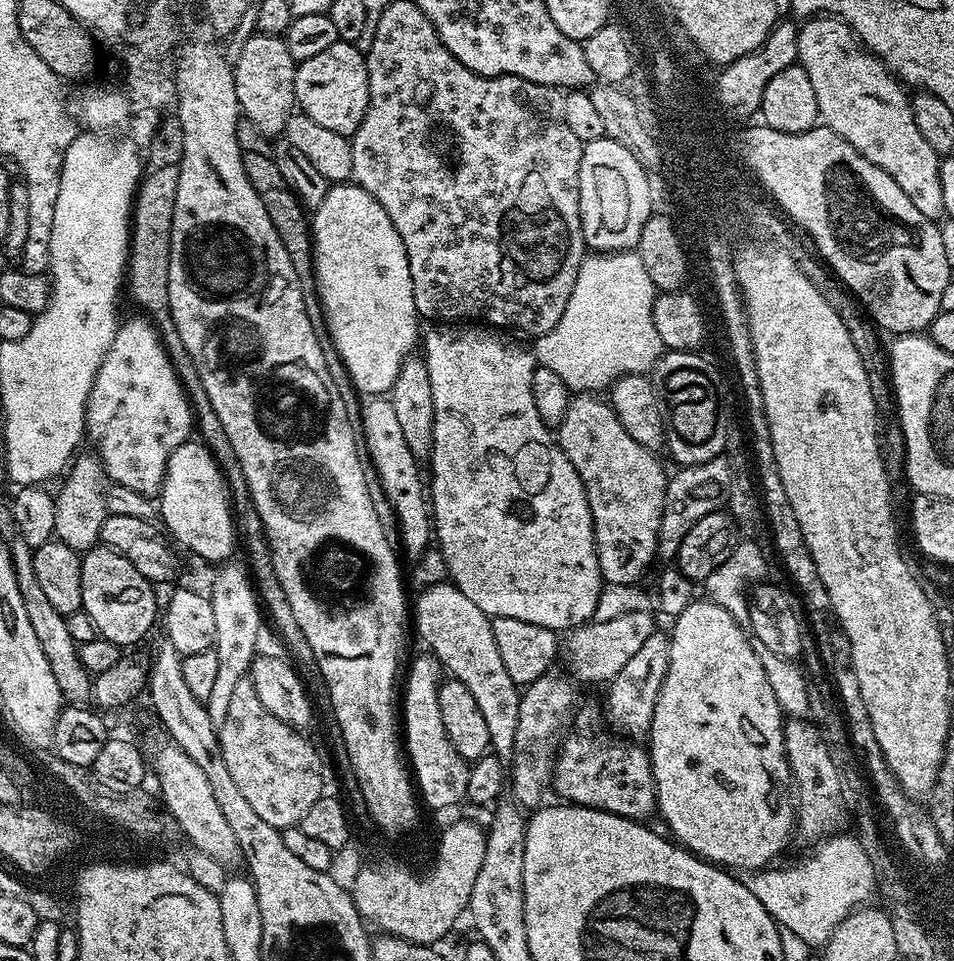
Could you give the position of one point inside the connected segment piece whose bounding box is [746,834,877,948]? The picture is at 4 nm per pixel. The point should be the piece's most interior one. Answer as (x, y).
(811, 898)

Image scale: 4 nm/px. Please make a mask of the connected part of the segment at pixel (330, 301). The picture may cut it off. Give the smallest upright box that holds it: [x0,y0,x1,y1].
[310,182,418,398]

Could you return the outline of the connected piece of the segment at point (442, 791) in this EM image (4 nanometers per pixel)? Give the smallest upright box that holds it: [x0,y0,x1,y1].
[402,654,469,808]

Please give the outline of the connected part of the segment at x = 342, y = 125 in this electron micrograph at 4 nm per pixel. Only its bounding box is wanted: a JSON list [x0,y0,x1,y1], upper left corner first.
[294,39,370,137]

